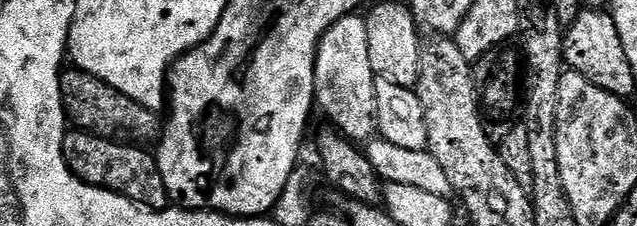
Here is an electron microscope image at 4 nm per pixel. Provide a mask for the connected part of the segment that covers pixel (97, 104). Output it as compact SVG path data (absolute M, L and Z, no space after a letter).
M64 70L60 74L59 84L63 109L67 112L67 121L72 128L100 135L103 139L126 136L139 145L151 145L160 138L161 119L156 112L145 109L145 105L137 105L125 97L125 93L113 89L113 85L105 85L105 81L93 77L88 71L71 70Z

